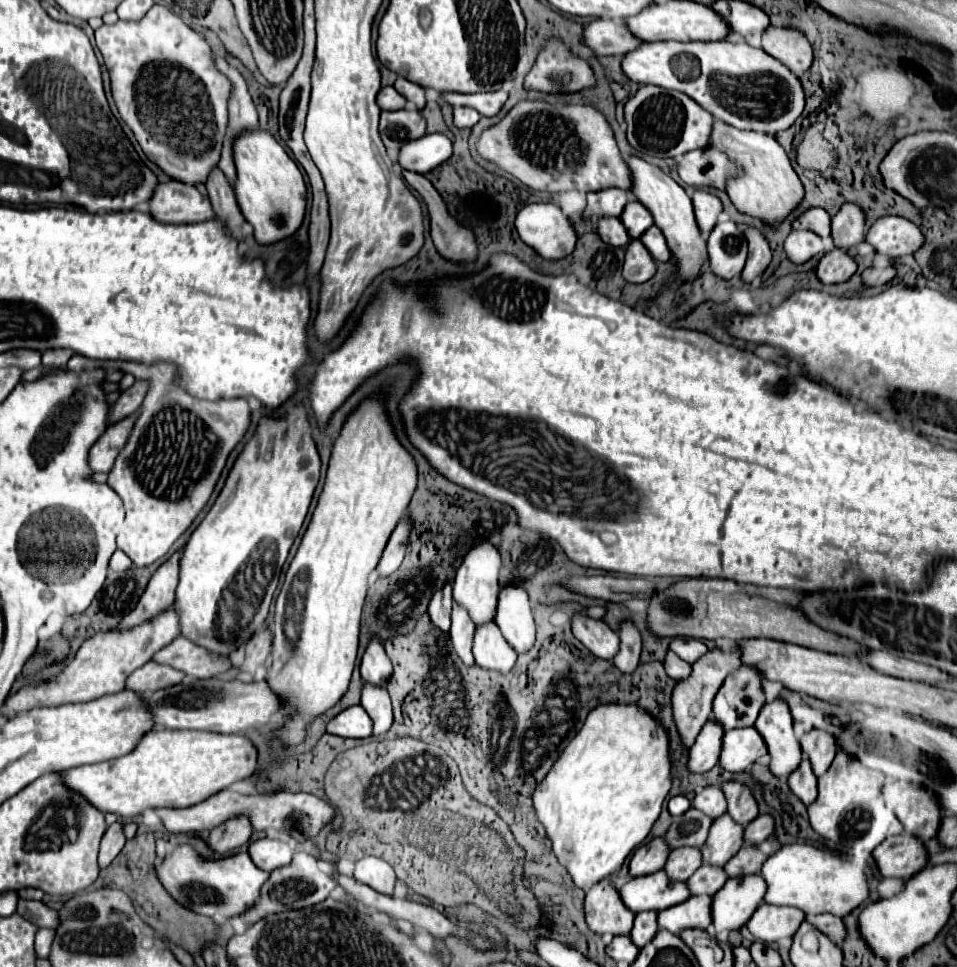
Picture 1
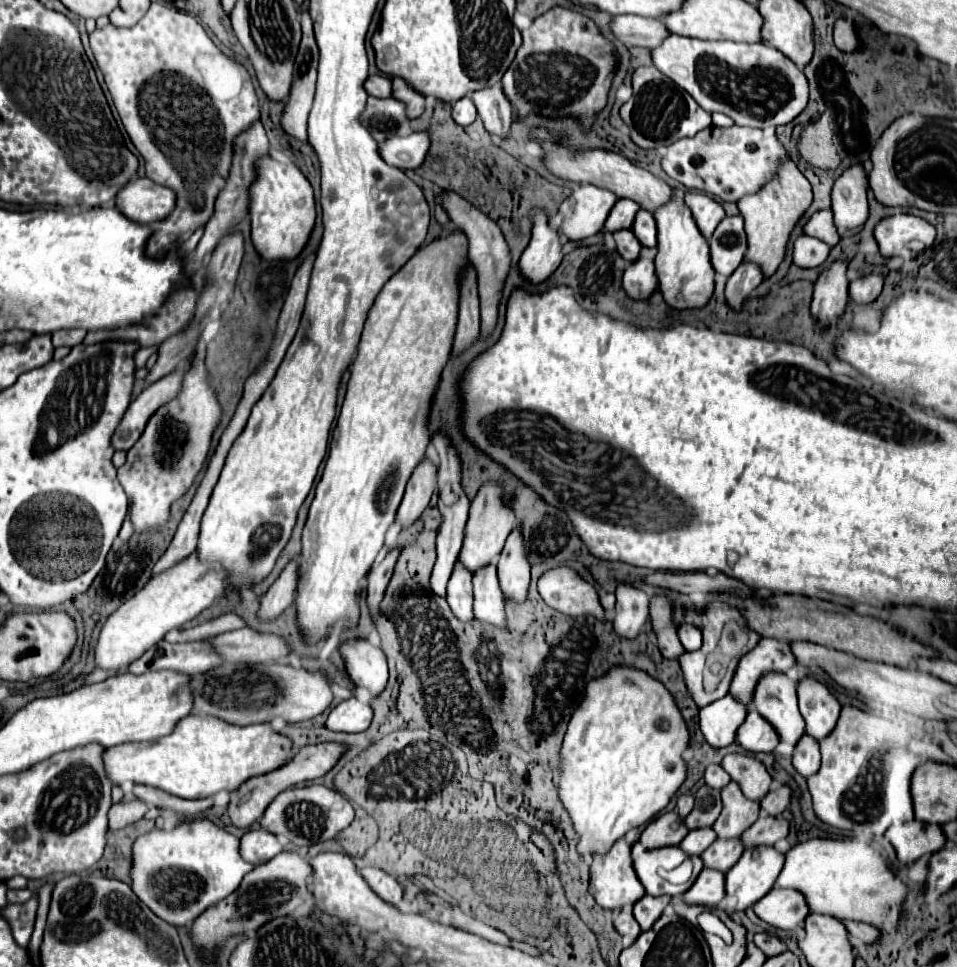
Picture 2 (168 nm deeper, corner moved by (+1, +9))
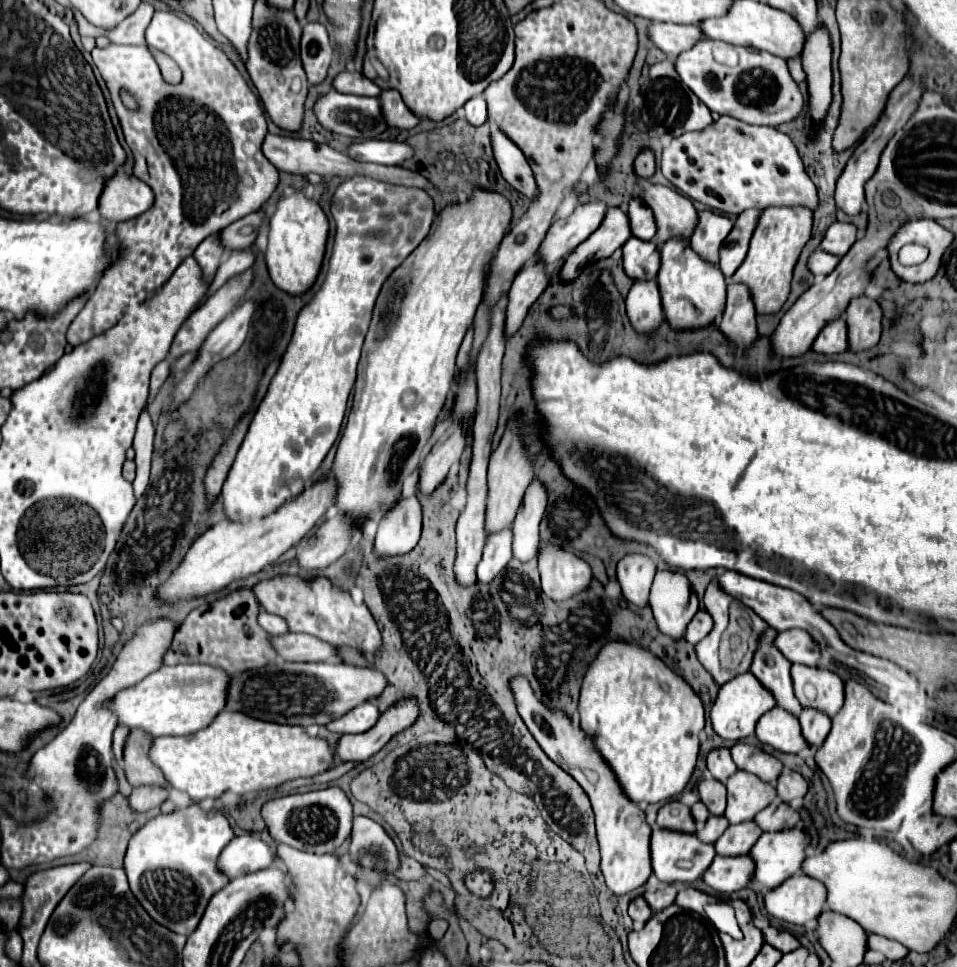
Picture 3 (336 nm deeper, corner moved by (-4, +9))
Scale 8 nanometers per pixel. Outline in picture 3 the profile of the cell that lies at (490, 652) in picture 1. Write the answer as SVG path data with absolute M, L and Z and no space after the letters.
M502 530L488 538L484 546L484 556L478 564L478 582L492 582L512 558L512 532Z

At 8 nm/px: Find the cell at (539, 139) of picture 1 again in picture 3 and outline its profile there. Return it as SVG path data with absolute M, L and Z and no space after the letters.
M662 184L642 186L636 196L651 208L656 218L656 226L658 226L656 238L660 238L658 244L672 238L674 234L692 236L698 216L690 198Z

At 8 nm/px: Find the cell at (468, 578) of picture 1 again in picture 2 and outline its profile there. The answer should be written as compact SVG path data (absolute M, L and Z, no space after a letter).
M483 482L483 486L479 488L477 496L471 502L469 520L465 528L465 540L463 540L459 560L471 572L475 572L479 566L487 566L487 562L493 562L493 558L501 554L505 538L509 536L513 526L515 526L515 512L503 502L503 486L497 482Z

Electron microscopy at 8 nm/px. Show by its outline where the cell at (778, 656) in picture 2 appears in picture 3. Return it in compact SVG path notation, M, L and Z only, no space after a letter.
M786 630L778 632L774 646L788 658L792 664L804 664L804 666L816 666L820 660L820 648L818 644L806 634L804 630Z

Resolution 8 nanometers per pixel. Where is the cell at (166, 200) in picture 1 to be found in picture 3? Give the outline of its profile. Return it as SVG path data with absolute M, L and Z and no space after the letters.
M122 170L116 172L116 178L106 182L102 198L100 198L100 214L102 218L110 218L110 222L126 222L138 218L148 208L152 208L154 194L152 188L146 186L136 176L128 176Z

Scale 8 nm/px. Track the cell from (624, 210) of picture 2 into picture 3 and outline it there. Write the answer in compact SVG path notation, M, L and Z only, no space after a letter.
M608 208L608 214L604 218L604 226L588 238L588 242L582 242L574 254L564 262L560 276L564 282L570 282L578 276L578 272L592 260L608 258L618 250L628 238L632 236L630 232L630 220L628 214L620 208Z

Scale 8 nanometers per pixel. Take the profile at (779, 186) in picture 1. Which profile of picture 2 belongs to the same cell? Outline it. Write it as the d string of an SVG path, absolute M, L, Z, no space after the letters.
M787 162L785 166L781 166L779 176L775 176L775 180L771 180L759 194L741 198L737 202L741 216L745 218L745 232L749 242L745 260L751 264L757 264L763 272L763 278L771 278L777 272L779 264L783 262L789 236L797 226L799 218L811 206L811 202L813 202L811 184L793 162Z

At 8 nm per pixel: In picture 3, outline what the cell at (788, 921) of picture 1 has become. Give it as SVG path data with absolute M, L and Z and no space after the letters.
M794 874L788 878L788 882L764 894L764 906L770 916L798 926L818 918L824 910L824 902L824 884L804 874Z

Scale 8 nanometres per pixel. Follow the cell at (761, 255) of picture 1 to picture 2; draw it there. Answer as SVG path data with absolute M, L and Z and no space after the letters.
M743 262L727 280L725 286L725 302L731 310L739 312L747 298L755 292L755 288L763 282L763 274L759 266Z

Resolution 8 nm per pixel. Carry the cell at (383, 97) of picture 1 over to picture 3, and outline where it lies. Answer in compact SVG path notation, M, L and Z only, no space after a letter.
M344 70L336 76L334 80L334 88L338 92L346 92L346 94L358 94L358 96L380 96L382 88L366 78L362 72L356 70Z

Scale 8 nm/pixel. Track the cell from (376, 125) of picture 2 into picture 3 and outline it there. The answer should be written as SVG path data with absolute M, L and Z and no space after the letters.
M332 90L316 102L314 110L322 126L360 142L380 138L388 128L382 118L382 106L378 98L352 96Z

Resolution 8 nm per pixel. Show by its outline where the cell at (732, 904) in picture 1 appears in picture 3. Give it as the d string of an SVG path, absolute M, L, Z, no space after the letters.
M782 830L782 832L764 832L758 842L750 850L750 858L754 862L754 874L750 880L750 888L760 892L752 884L760 888L774 890L784 880L800 872L800 864L804 860L806 836L802 830Z

